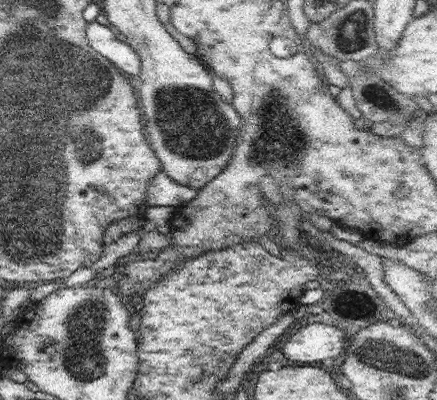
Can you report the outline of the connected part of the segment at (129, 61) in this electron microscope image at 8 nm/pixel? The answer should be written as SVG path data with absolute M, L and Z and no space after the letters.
M96 21L90 22L85 30L90 47L110 60L124 72L135 84L140 74L140 56L127 42L119 40L109 26L102 26Z

